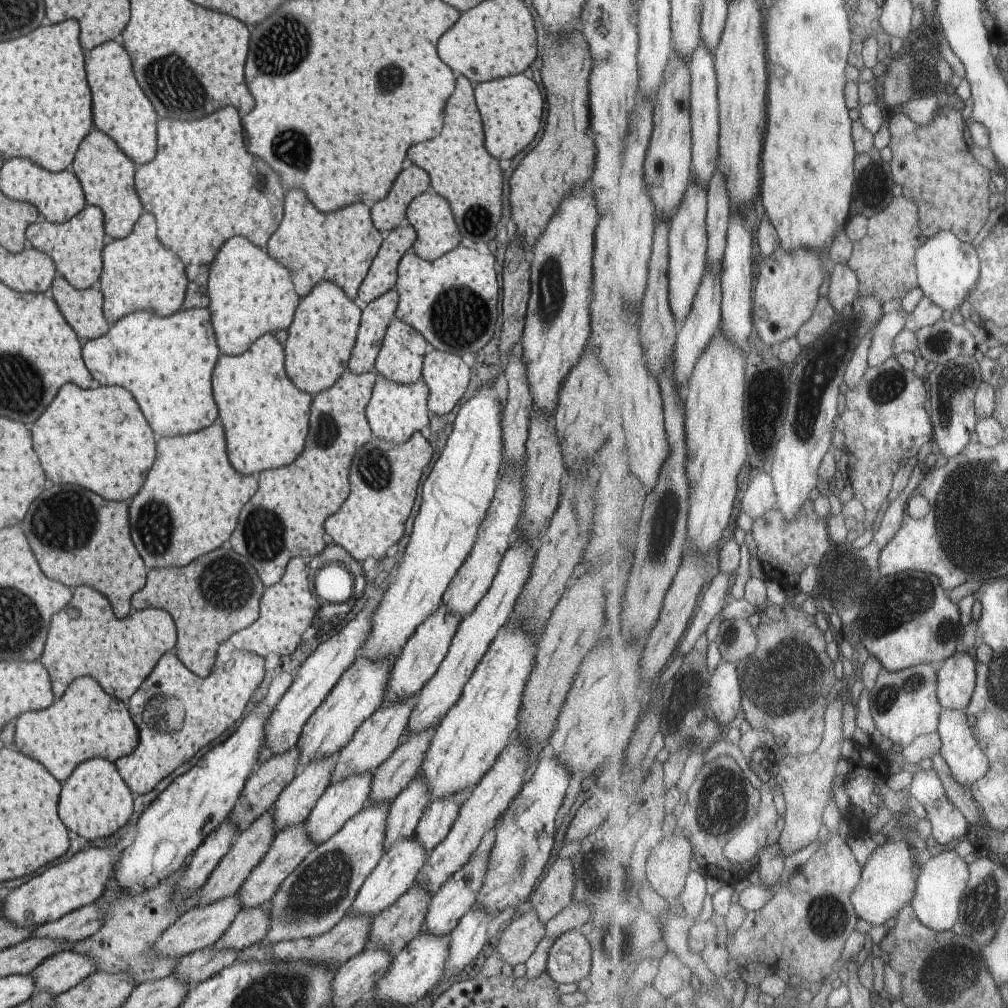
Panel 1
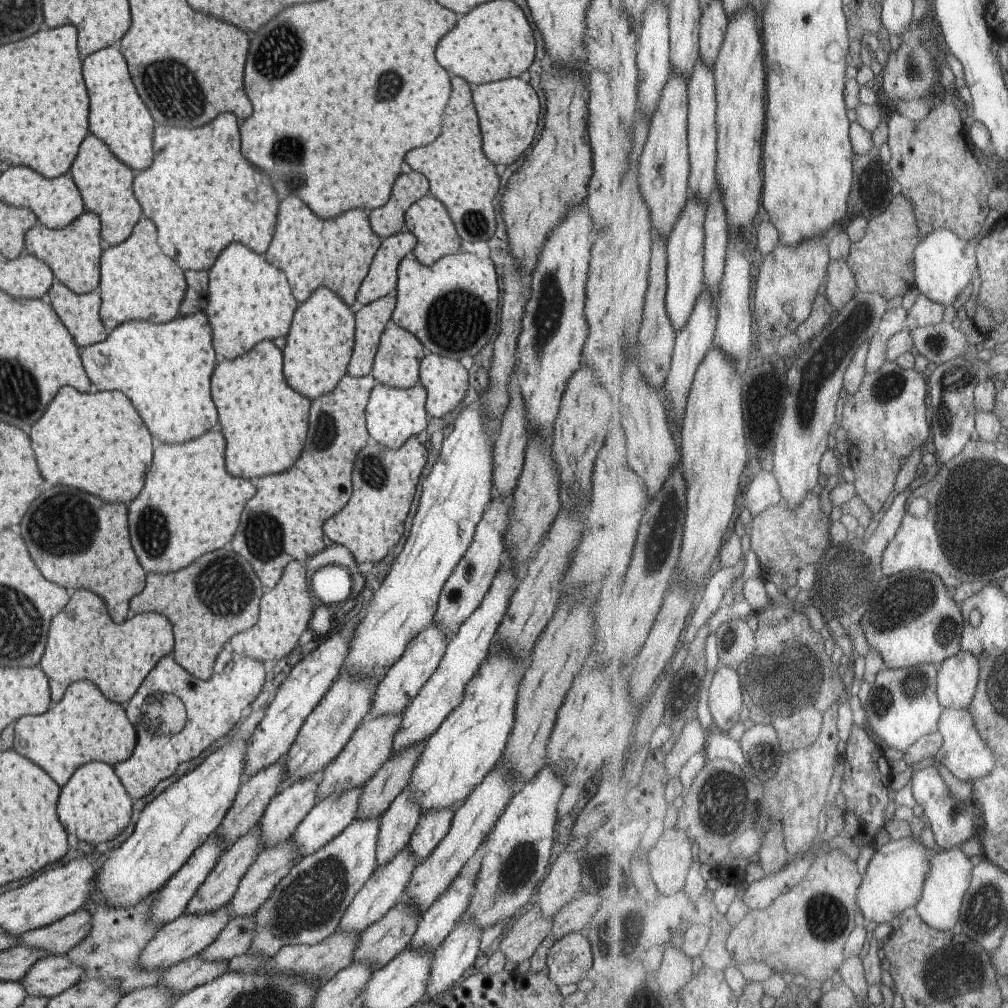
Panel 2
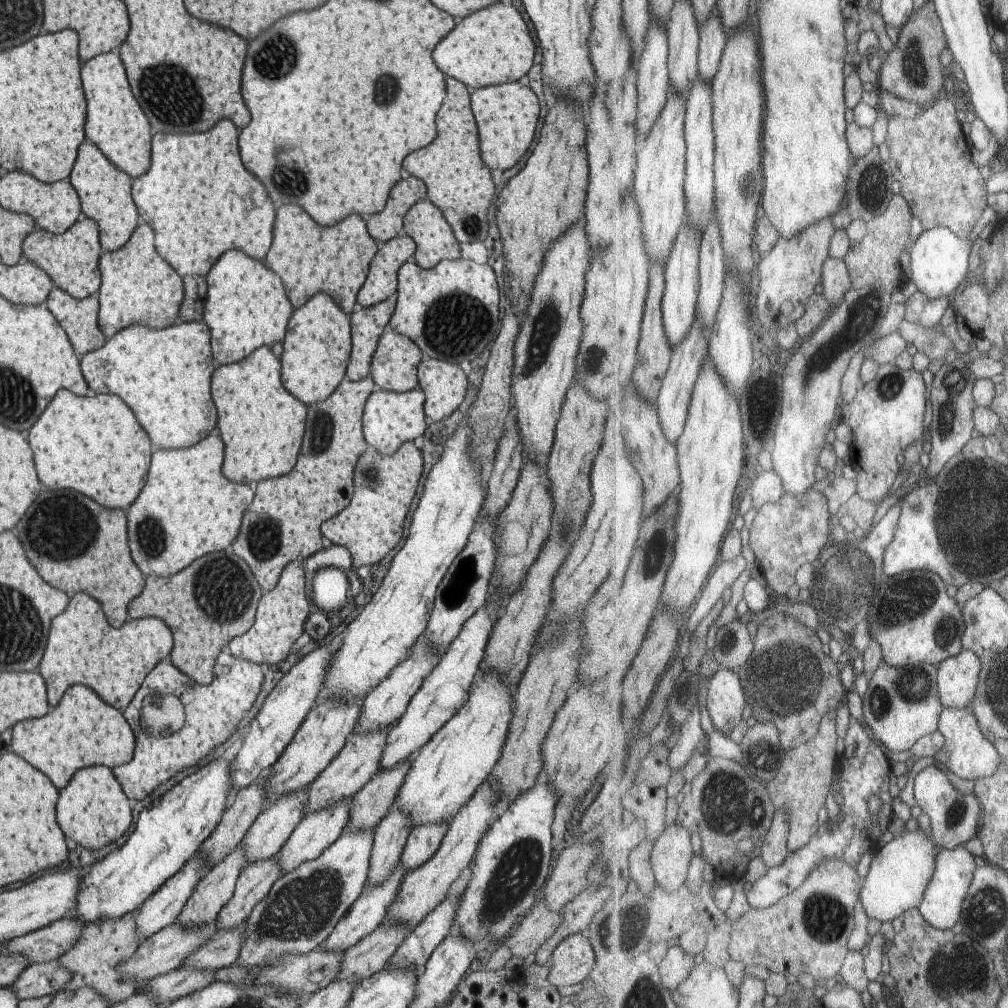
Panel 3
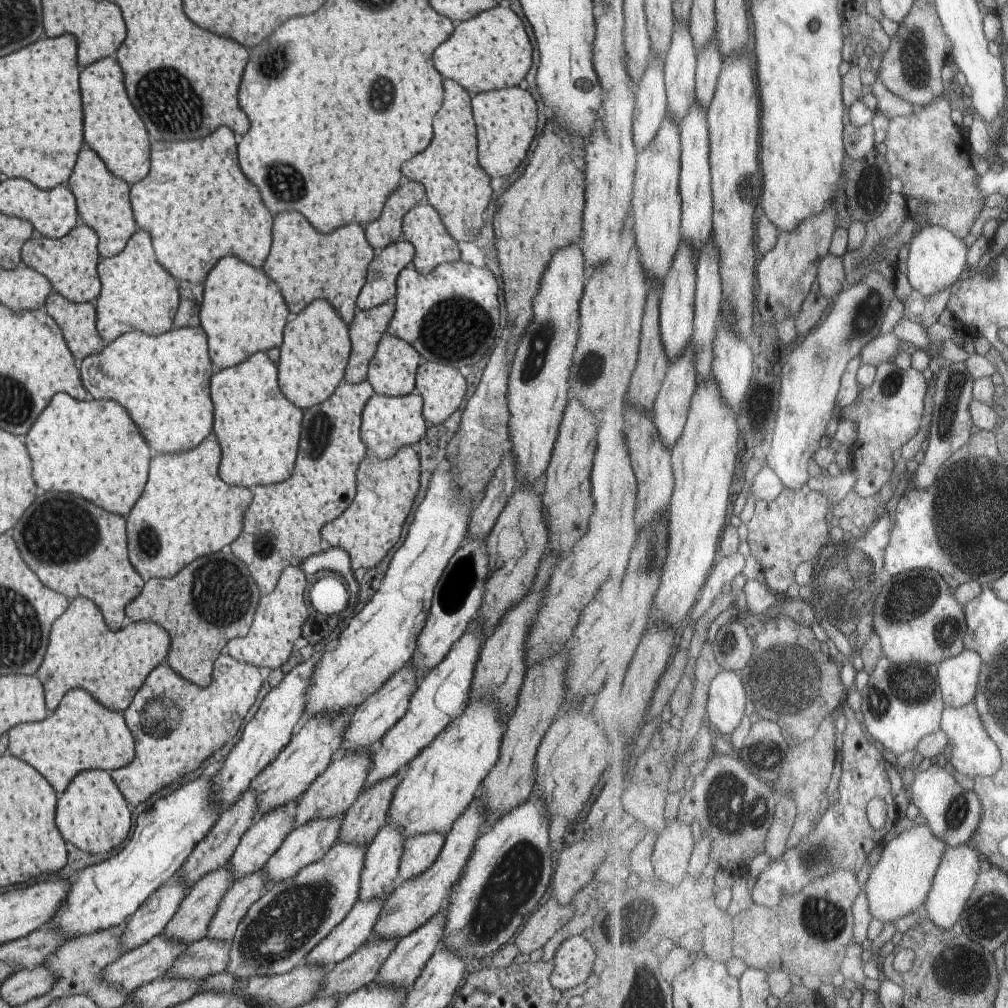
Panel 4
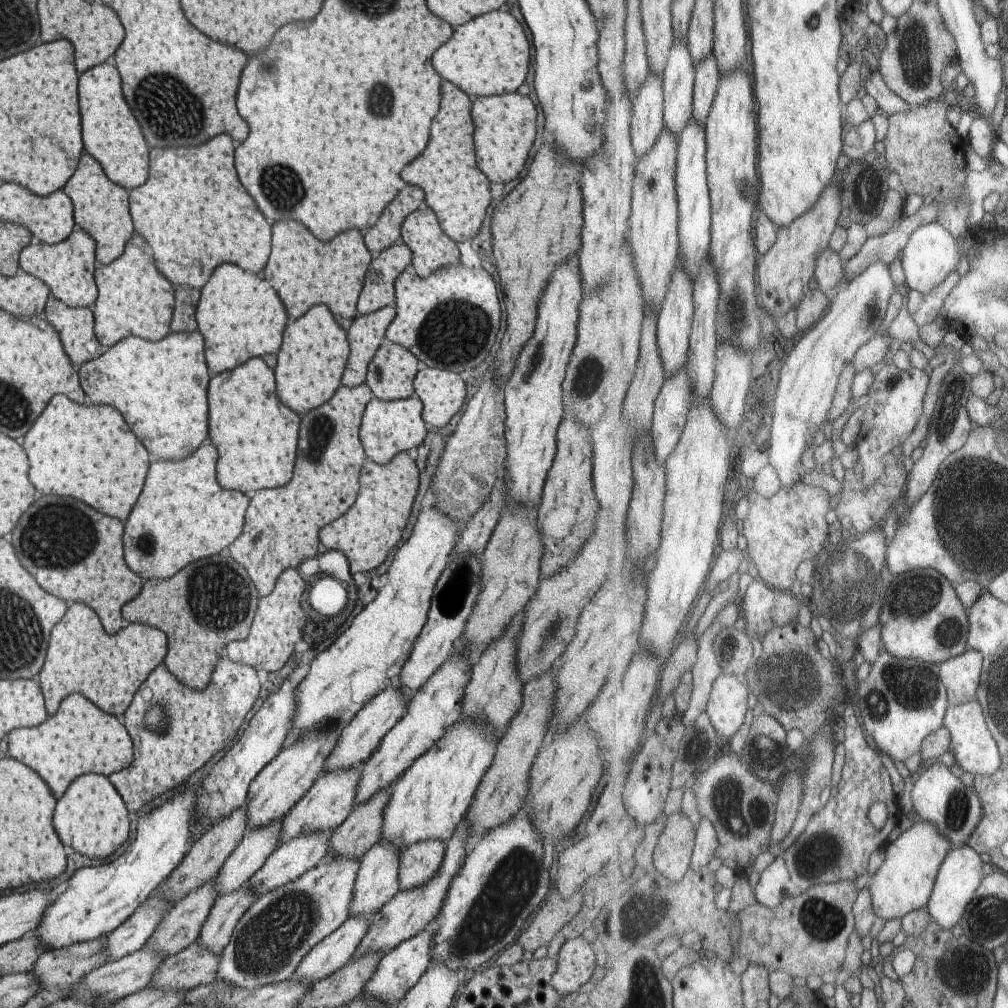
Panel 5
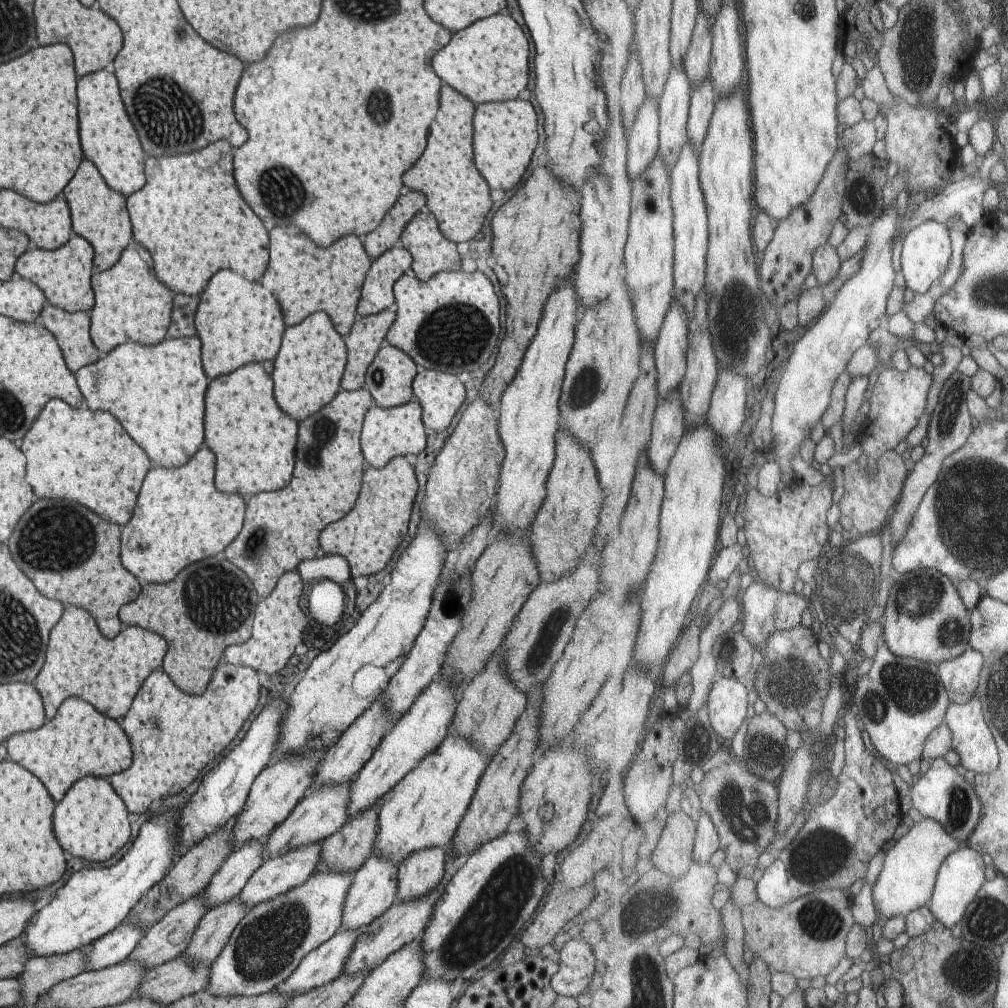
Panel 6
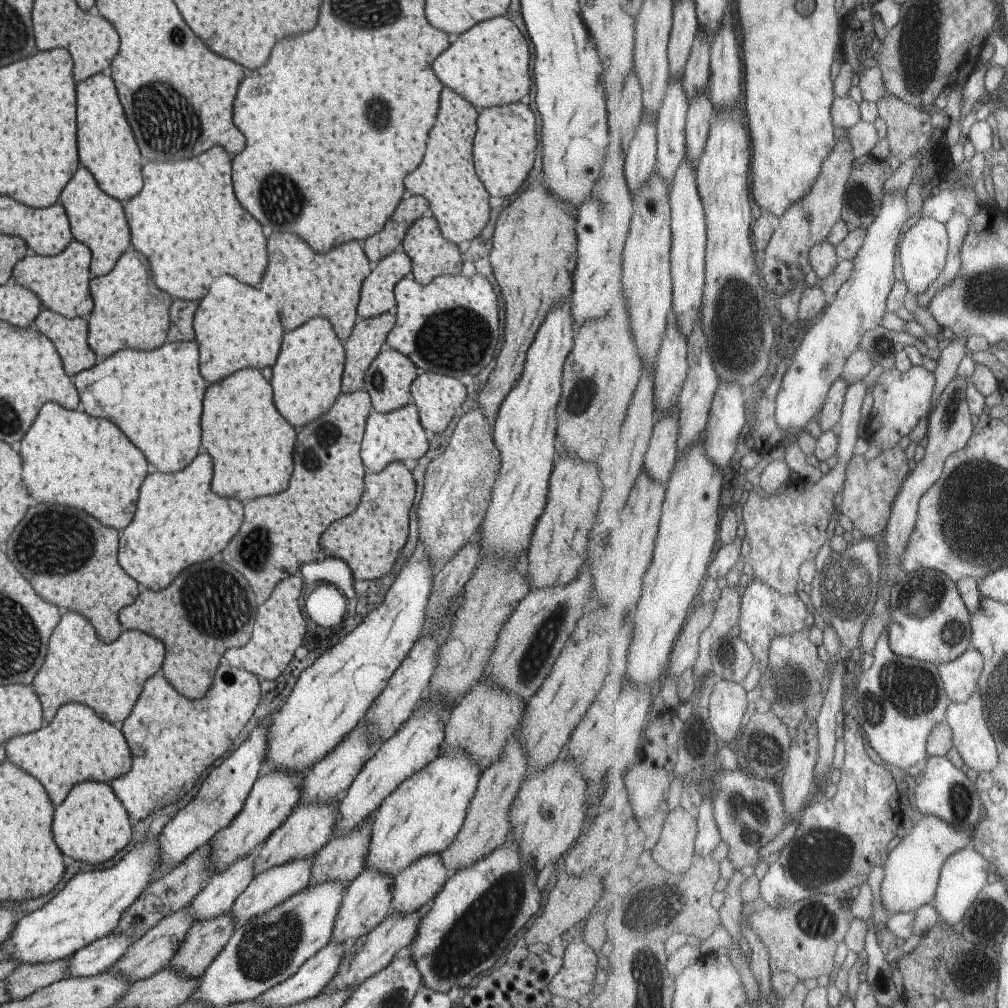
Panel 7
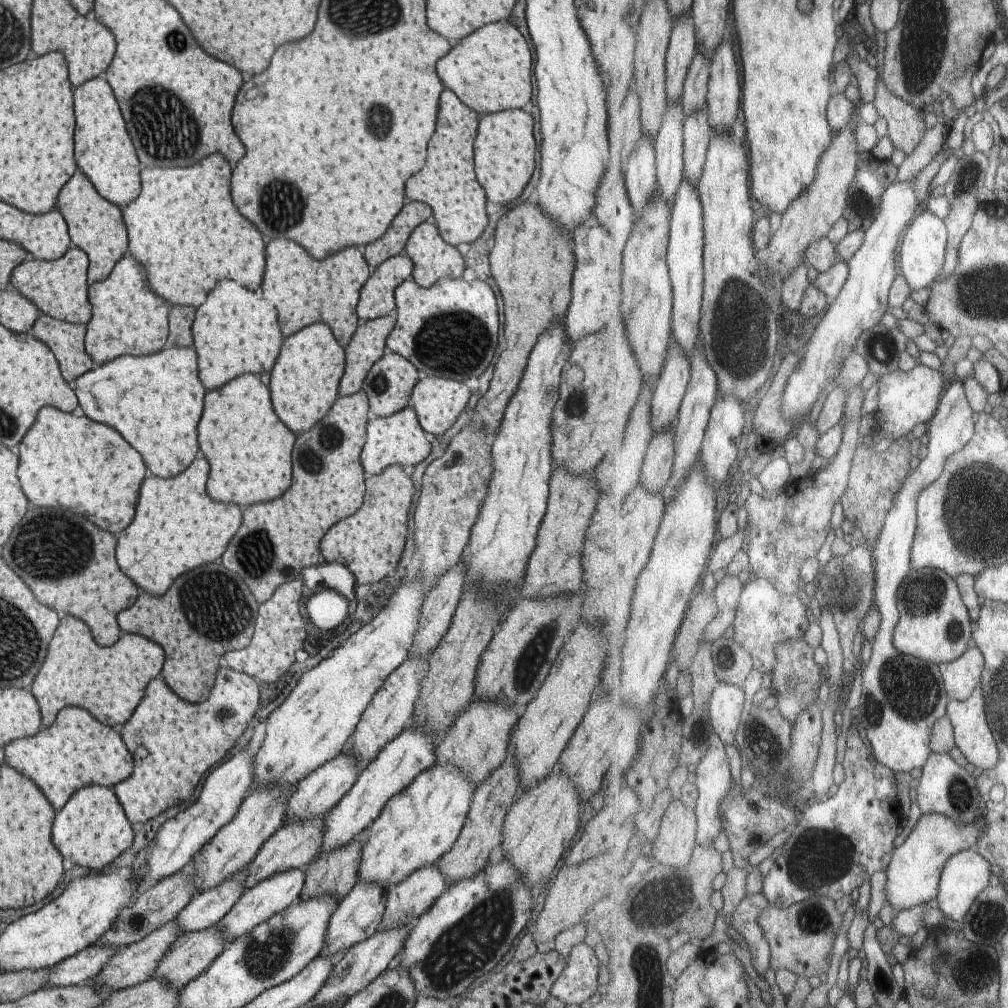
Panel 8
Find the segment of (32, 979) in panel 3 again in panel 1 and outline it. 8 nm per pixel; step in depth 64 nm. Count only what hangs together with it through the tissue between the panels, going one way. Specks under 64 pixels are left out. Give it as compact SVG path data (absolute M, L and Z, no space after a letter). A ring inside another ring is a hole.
M59 951L46 957L28 975L35 982L36 992L49 992L53 996L65 992L87 978L95 970L95 960L75 952Z

